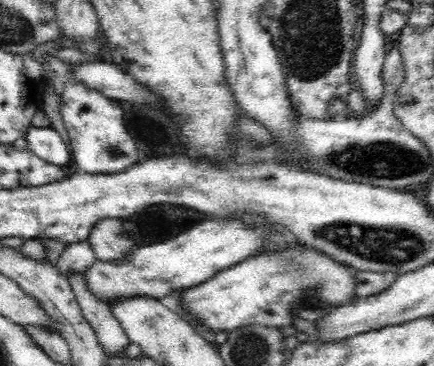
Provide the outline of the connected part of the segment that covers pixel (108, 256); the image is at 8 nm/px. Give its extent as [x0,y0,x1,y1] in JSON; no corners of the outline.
[88,218,136,261]

